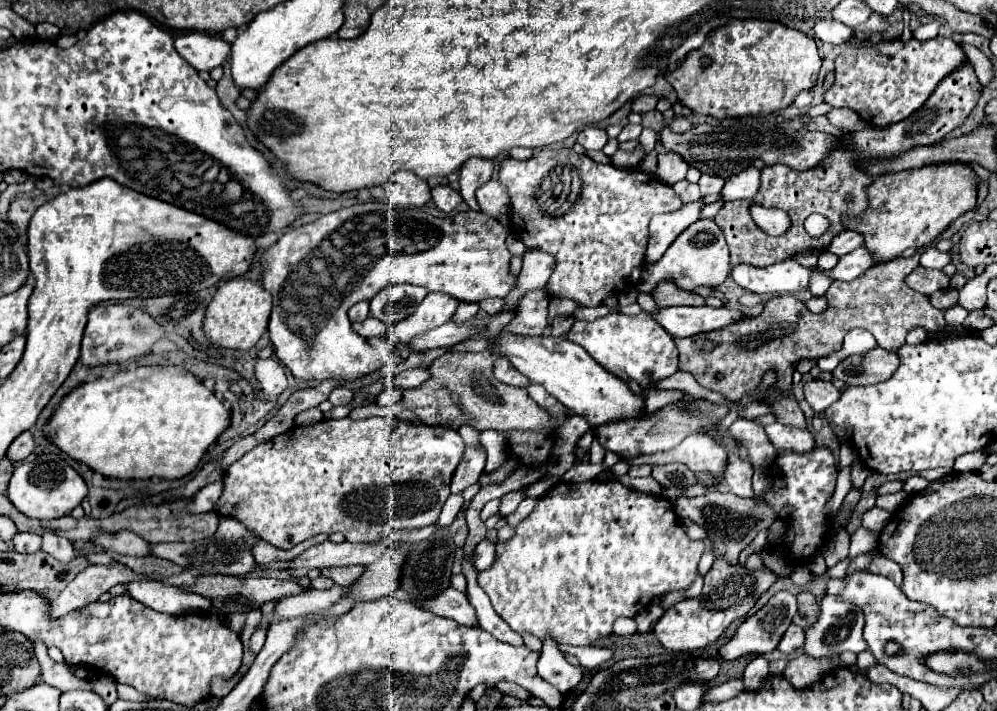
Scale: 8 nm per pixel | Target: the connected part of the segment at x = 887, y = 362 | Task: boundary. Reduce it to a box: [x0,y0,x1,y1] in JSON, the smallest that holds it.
[833,348,899,386]

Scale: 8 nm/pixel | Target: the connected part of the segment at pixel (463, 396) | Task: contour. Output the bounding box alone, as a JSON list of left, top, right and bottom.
[349,350,557,434]

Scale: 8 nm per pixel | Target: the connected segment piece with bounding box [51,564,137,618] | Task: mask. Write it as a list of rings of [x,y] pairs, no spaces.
[[[89,566],[51,602],[51,614],[55,618],[79,610],[91,602],[97,602],[103,592],[115,584],[123,584],[137,574],[127,566]]]

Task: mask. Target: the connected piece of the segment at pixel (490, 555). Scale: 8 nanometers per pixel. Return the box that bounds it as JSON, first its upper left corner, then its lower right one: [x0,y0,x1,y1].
[475,538,495,570]

